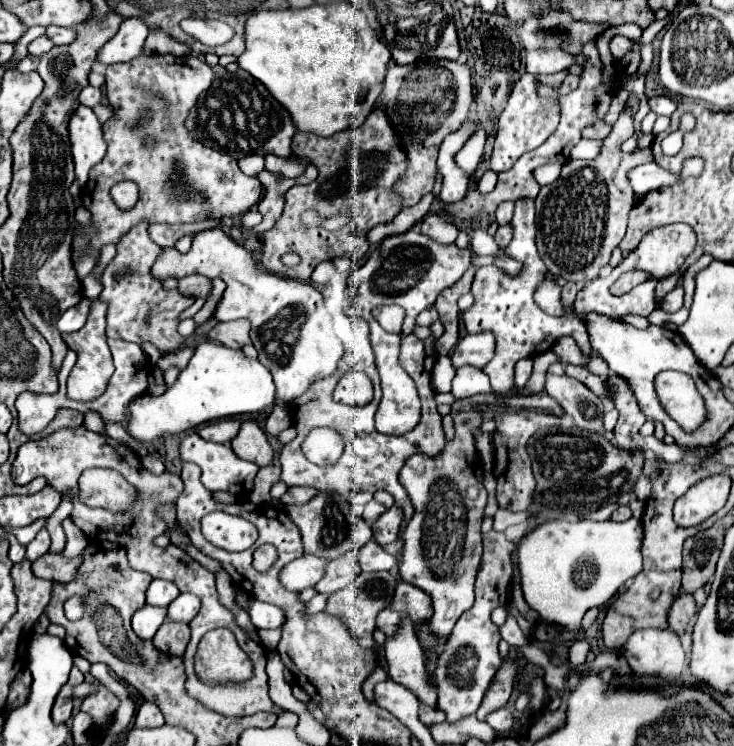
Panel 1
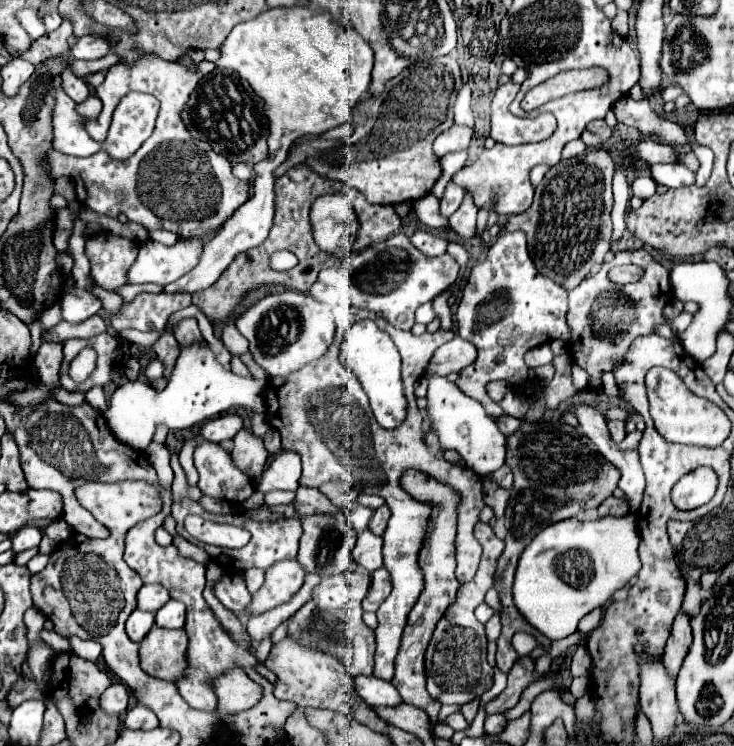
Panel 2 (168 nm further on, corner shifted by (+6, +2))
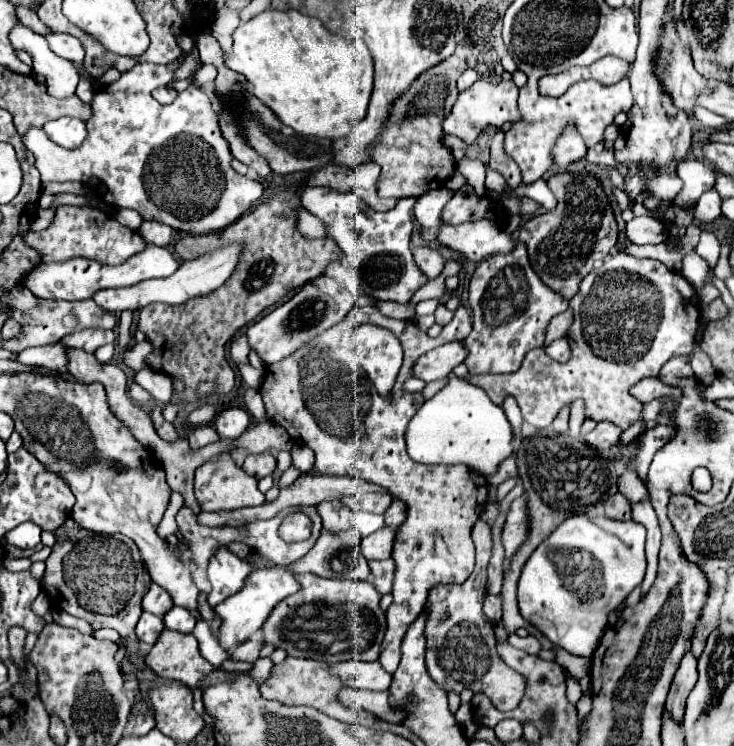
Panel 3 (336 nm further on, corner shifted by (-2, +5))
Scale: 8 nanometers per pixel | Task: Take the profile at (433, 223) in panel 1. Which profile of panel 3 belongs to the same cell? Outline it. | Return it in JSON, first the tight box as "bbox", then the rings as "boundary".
{"bbox":[414,245,444,277],"boundary":[[[420,245],[420,247],[414,247],[414,259],[418,263],[418,267],[430,277],[438,277],[444,269],[444,257],[438,249],[434,247],[428,247],[428,245]]]}

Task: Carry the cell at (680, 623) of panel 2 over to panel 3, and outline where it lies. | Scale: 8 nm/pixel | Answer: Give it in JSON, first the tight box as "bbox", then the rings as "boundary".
{"bbox":[666,651,696,721],"boundary":[[[686,651],[680,667],[672,679],[670,691],[668,691],[668,699],[666,699],[666,711],[670,715],[674,715],[674,721],[682,721],[684,715],[684,705],[686,705],[686,697],[690,693],[690,689],[696,683],[696,657],[692,651]]]}

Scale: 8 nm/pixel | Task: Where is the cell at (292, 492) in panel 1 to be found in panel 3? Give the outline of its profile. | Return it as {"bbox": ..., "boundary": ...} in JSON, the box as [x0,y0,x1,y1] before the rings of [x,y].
{"bbox":[316,501,352,533],"boundary":[[[324,501],[316,505],[318,515],[322,517],[322,525],[330,529],[332,533],[338,533],[342,529],[350,529],[352,511],[342,501]]]}

